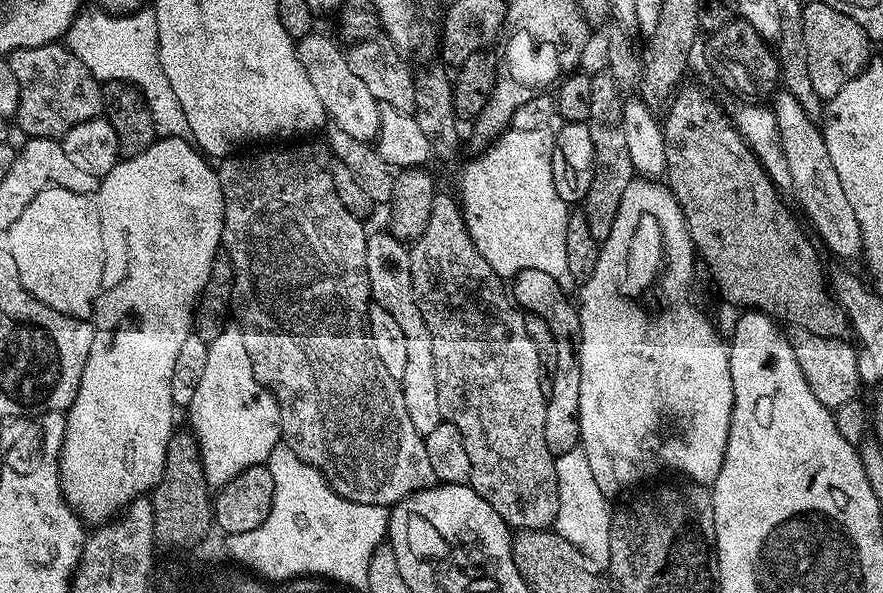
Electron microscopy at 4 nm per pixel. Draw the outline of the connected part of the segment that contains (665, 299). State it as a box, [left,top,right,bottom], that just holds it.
[578,178,732,498]

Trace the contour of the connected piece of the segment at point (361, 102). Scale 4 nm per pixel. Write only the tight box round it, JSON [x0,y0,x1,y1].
[295,30,381,141]

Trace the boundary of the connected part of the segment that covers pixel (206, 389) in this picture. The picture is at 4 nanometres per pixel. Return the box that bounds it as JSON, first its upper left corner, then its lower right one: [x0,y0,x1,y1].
[186,326,281,490]

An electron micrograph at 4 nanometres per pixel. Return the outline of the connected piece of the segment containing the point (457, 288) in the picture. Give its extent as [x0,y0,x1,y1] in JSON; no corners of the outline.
[410,195,558,529]

